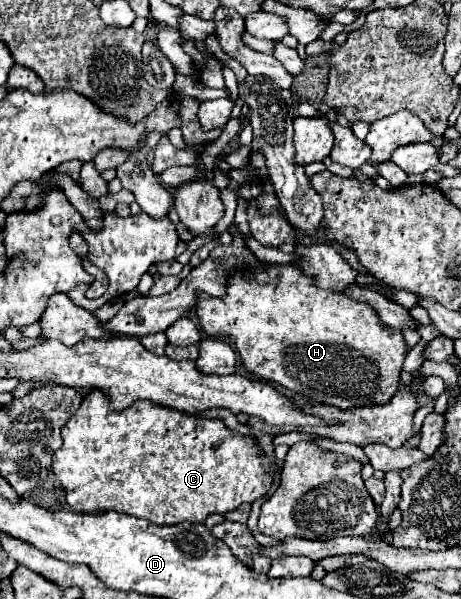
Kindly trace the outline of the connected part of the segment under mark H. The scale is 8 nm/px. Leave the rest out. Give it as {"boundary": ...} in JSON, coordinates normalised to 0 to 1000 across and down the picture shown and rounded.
{"boundary":[[[581,442],[555,452],[512,452],[499,459],[495,489],[486,496],[434,489],[425,523],[443,556],[495,569],[521,589],[525,609],[542,623],[690,673],[733,683],[837,676],[863,653],[872,606],[881,599],[881,569],[868,549],[837,546],[803,509],[755,499],[746,489],[694,482],[685,469],[659,459],[642,442]]]}

